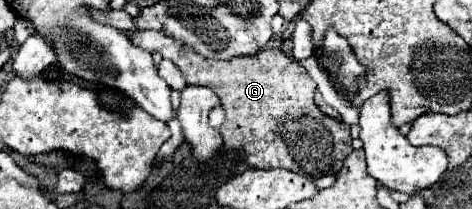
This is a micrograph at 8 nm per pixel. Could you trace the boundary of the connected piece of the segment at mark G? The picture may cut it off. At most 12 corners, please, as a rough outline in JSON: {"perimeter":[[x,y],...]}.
{"perimeter":[[160,32],[134,46],[178,64],[226,112],[250,168],[340,172],[350,128],[280,48],[212,62]]}

